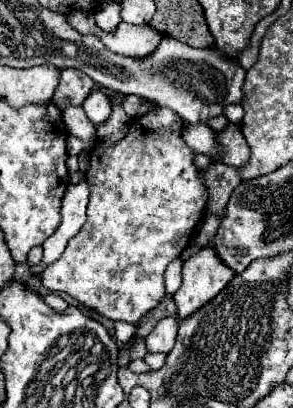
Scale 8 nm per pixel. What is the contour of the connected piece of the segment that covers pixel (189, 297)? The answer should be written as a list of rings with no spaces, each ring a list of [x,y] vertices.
[[[203,248],[199,254],[183,262],[183,284],[173,294],[175,306],[177,306],[177,318],[189,318],[195,310],[203,308],[213,296],[219,294],[219,290],[225,288],[225,284],[235,276],[231,268],[225,264],[219,264],[215,260],[215,252],[209,248]]]

